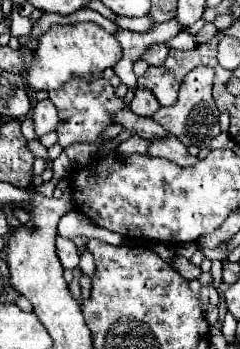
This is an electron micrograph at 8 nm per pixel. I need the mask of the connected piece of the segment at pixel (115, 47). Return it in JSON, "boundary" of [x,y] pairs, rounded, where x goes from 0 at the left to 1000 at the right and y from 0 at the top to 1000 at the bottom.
{"boundary":[[[400,66],[225,72],[167,106],[167,135],[142,146],[158,169],[133,169],[108,198],[108,232],[142,261],[225,261],[300,221],[425,221],[425,203],[475,192],[508,163],[508,135],[475,100],[442,95]]]}

